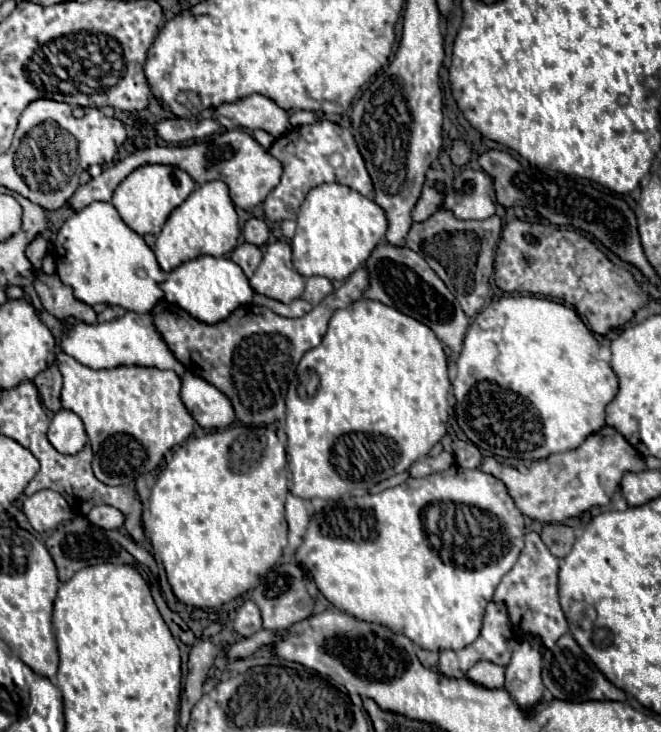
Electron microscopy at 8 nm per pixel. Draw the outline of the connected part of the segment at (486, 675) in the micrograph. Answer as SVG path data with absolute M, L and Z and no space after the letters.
M479 661L475 667L471 667L465 673L465 679L487 689L501 689L505 681L505 669L489 661Z

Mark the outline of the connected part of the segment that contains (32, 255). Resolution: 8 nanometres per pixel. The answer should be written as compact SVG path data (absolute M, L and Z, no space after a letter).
M39 235L39 237L33 239L33 243L27 247L27 259L31 261L31 265L33 265L35 269L41 269L41 261L43 261L45 253L47 253L47 239Z

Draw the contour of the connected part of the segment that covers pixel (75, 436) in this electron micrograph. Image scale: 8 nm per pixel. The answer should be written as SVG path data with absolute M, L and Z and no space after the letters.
M61 409L53 415L47 437L51 445L65 455L75 455L87 443L85 425L77 415L73 415L73 411L67 409Z

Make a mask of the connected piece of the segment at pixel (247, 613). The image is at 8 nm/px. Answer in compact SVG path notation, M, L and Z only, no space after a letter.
M245 601L239 611L237 617L233 621L233 629L241 635L241 637L251 637L255 635L259 629L263 629L261 623L261 615L259 615L259 607L253 601Z

